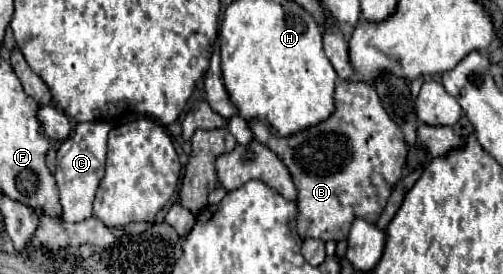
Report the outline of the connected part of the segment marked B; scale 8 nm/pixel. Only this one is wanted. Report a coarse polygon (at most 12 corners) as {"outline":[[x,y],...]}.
{"outline":[[340,82],[336,112],[254,138],[298,190],[300,238],[376,222],[408,154],[372,84]]}

